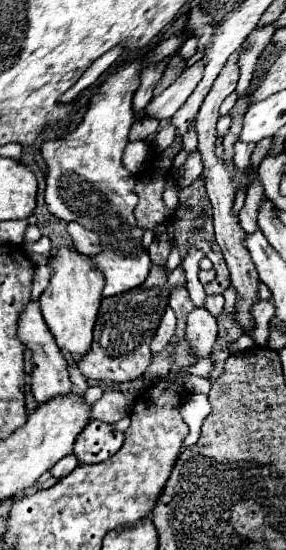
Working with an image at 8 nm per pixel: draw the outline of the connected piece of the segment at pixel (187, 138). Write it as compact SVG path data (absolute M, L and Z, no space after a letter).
M192 121L192 125L188 127L188 131L184 133L182 143L184 143L184 149L186 149L188 153L194 153L196 145L198 145L198 135L196 135L196 129L194 129L194 121Z

